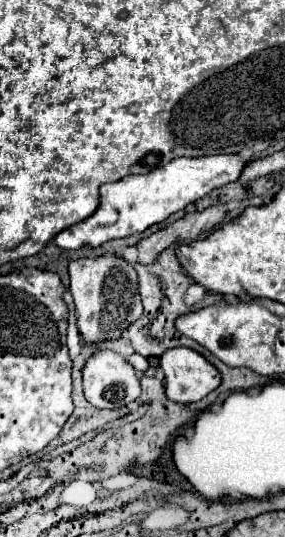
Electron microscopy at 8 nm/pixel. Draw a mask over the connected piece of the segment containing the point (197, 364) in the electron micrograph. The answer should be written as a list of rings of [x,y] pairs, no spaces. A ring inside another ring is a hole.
[[[175,347],[161,357],[167,397],[175,403],[193,403],[207,397],[221,385],[221,375],[201,353],[189,347]]]

